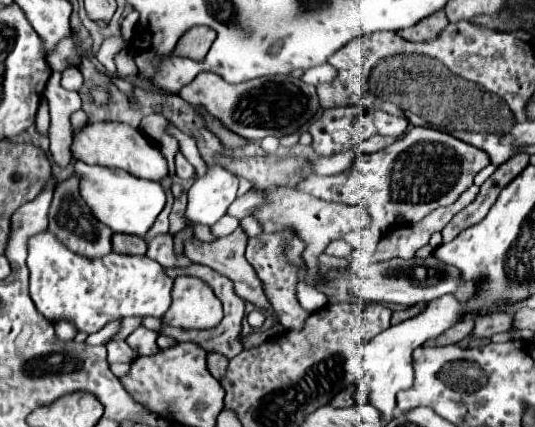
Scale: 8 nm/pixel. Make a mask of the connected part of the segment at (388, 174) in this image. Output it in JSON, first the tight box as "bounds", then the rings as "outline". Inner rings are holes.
{"bounds":[300,128,490,230],"outline":[[[410,128],[406,136],[384,150],[378,150],[374,154],[358,154],[354,160],[354,166],[346,170],[346,174],[336,176],[310,176],[300,184],[302,192],[308,192],[312,196],[320,196],[326,202],[342,202],[364,208],[370,218],[374,218],[374,226],[380,230],[388,230],[396,224],[396,216],[402,214],[406,222],[418,222],[432,210],[440,206],[454,204],[464,190],[468,190],[474,184],[474,176],[490,164],[490,156],[484,150],[478,150],[476,146],[470,146],[450,134],[438,132],[434,128]]]}

